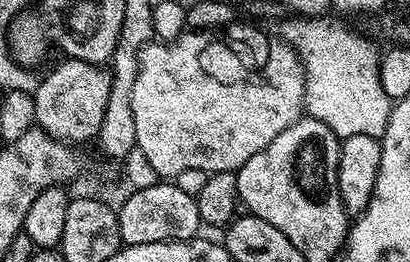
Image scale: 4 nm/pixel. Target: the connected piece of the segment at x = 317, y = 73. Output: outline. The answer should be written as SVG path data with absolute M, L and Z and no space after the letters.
M290 17L282 27L282 35L294 46L293 54L302 61L306 71L306 94L304 111L311 119L324 121L328 129L338 134L339 140L356 137L356 133L364 133L368 137L381 137L386 131L392 110L392 100L384 93L384 85L380 85L380 51L374 48L370 39L341 27L338 23L325 23L322 17Z

